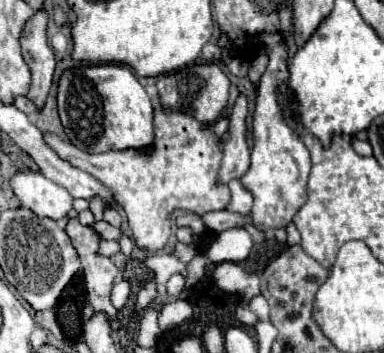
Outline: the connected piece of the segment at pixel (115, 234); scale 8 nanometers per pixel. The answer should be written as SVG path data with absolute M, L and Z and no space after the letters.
M104 220L96 222L94 228L96 228L96 232L98 232L104 240L118 240L118 238L120 238L120 228L114 228L112 224L108 224L108 222L104 222Z

